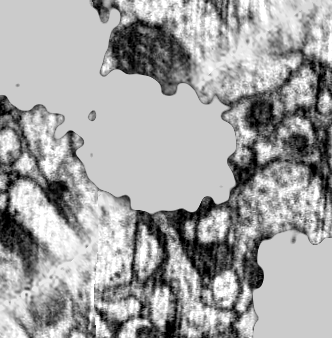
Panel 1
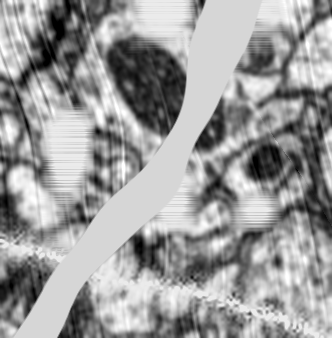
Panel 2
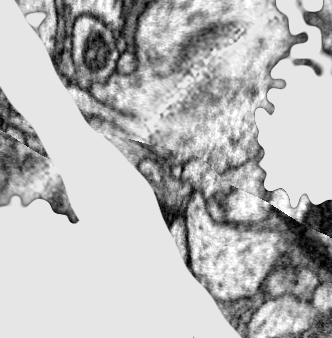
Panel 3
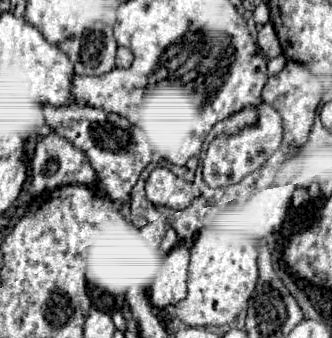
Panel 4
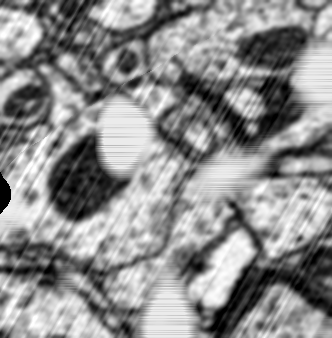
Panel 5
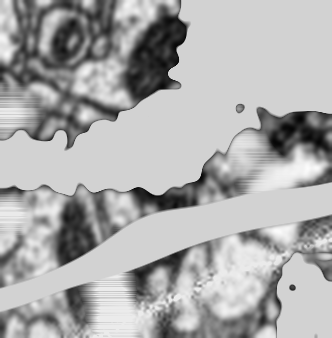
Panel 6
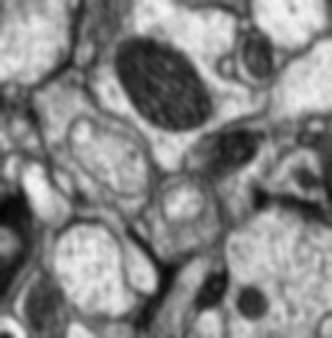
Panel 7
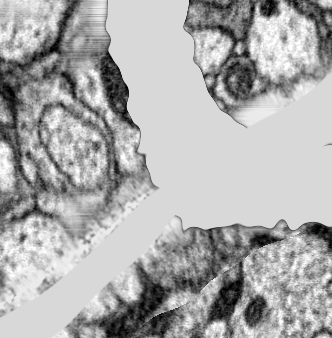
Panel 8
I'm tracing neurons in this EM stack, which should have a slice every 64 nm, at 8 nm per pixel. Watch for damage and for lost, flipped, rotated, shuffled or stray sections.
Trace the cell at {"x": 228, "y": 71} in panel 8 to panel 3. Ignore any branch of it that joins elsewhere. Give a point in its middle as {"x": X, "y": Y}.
{"x": 92, "y": 46}

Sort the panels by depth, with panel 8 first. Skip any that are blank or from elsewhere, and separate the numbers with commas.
8, 7, 4, 2, 1, 5, 6, 3

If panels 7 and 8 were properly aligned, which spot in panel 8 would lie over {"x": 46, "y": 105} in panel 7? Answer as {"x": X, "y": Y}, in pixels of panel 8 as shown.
{"x": 24, "y": 83}

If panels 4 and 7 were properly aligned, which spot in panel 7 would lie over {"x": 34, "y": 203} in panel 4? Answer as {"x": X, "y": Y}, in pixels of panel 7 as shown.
{"x": 317, "y": 212}

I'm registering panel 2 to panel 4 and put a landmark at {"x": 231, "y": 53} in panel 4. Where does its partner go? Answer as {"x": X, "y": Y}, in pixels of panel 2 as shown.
{"x": 111, "y": 68}

